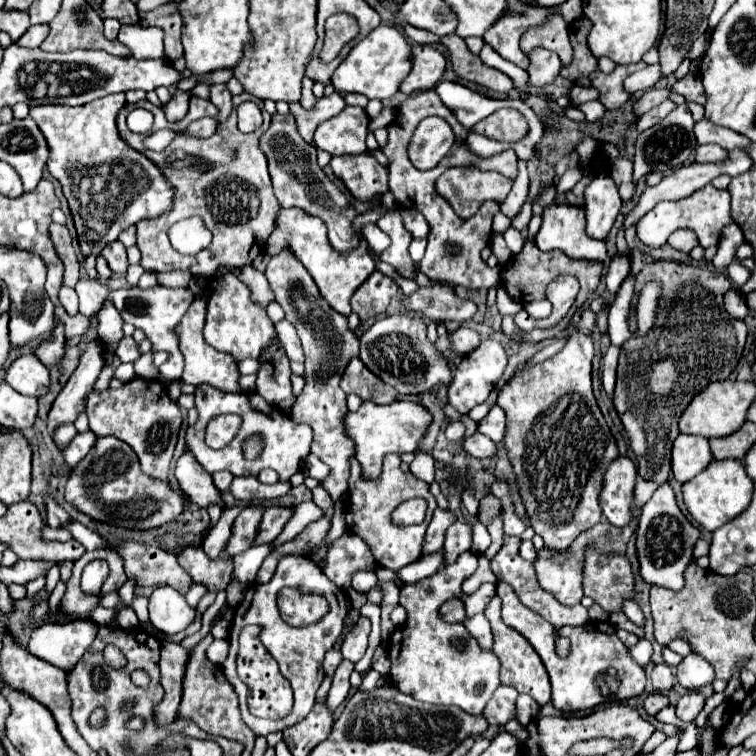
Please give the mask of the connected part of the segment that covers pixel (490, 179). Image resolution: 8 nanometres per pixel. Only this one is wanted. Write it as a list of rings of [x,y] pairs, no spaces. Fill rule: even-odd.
[[[446,170],[436,182],[436,192],[460,218],[474,216],[486,200],[502,204],[510,188],[510,178],[504,178],[498,172],[480,170]]]

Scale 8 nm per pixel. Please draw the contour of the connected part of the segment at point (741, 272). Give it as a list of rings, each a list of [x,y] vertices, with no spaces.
[[[730,264],[728,266],[728,276],[738,288],[742,288],[750,278],[750,270],[746,266],[742,266],[742,264]]]

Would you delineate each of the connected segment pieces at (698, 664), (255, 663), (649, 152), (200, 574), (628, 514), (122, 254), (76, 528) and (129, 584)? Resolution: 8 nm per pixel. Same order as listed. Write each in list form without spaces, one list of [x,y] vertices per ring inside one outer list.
[[[690,654],[678,664],[678,682],[687,689],[698,689],[715,679],[715,671],[700,654]]]
[[[246,626],[240,632],[240,652],[238,652],[238,674],[240,678],[250,686],[248,706],[254,716],[260,718],[282,718],[292,709],[293,691],[290,682],[280,674],[278,664],[268,654],[268,650],[260,642],[260,628],[258,626]]]
[[[671,92],[670,99],[676,104],[676,110],[668,114],[658,126],[652,126],[650,130],[644,130],[636,140],[636,158],[634,158],[634,184],[648,174],[648,172],[662,172],[668,174],[676,170],[678,166],[694,162],[696,154],[696,138],[694,138],[694,120],[690,110],[686,108],[686,100],[682,95]]]
[[[202,548],[182,550],[178,554],[178,564],[192,576],[194,582],[206,584],[208,590],[212,592],[225,590],[231,581],[232,560],[230,558],[210,560]]]
[[[616,458],[606,474],[604,486],[600,492],[600,506],[604,516],[612,526],[628,526],[634,518],[632,502],[634,502],[634,484],[636,484],[636,466],[630,458]]]
[[[120,240],[108,244],[108,246],[100,252],[100,256],[108,262],[108,266],[110,266],[110,270],[112,270],[114,274],[120,274],[120,276],[126,274],[128,258],[126,258],[126,248],[124,248],[124,244],[122,244]]]
[[[72,522],[72,524],[68,526],[68,530],[72,532],[74,540],[78,540],[86,550],[100,550],[100,548],[108,548],[108,542],[106,542],[102,536],[98,536],[94,530],[86,528],[86,526],[80,524],[80,522]]]
[[[127,580],[118,590],[120,603],[115,607],[119,611],[131,605],[135,593],[134,580]]]

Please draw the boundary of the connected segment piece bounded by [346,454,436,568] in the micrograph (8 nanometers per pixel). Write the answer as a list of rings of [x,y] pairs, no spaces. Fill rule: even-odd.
[[[386,454],[384,458],[384,464],[382,464],[382,472],[376,480],[366,480],[362,478],[362,466],[356,458],[350,460],[350,480],[348,480],[348,512],[346,512],[346,522],[348,522],[348,528],[358,534],[366,544],[368,548],[372,550],[374,554],[374,560],[378,566],[384,566],[384,568],[402,568],[410,562],[416,562],[420,556],[422,556],[422,544],[424,544],[424,534],[430,524],[430,518],[432,518],[432,512],[436,510],[436,500],[434,496],[430,494],[428,490],[428,484],[418,480],[412,472],[402,472],[400,470],[400,456],[398,454]],[[356,498],[356,512],[352,516],[352,500]],[[408,498],[424,498],[428,502],[428,512],[426,512],[426,518],[422,524],[418,526],[406,526],[406,528],[400,528],[400,526],[394,526],[390,522],[390,514],[392,510],[402,504],[404,500]]]

